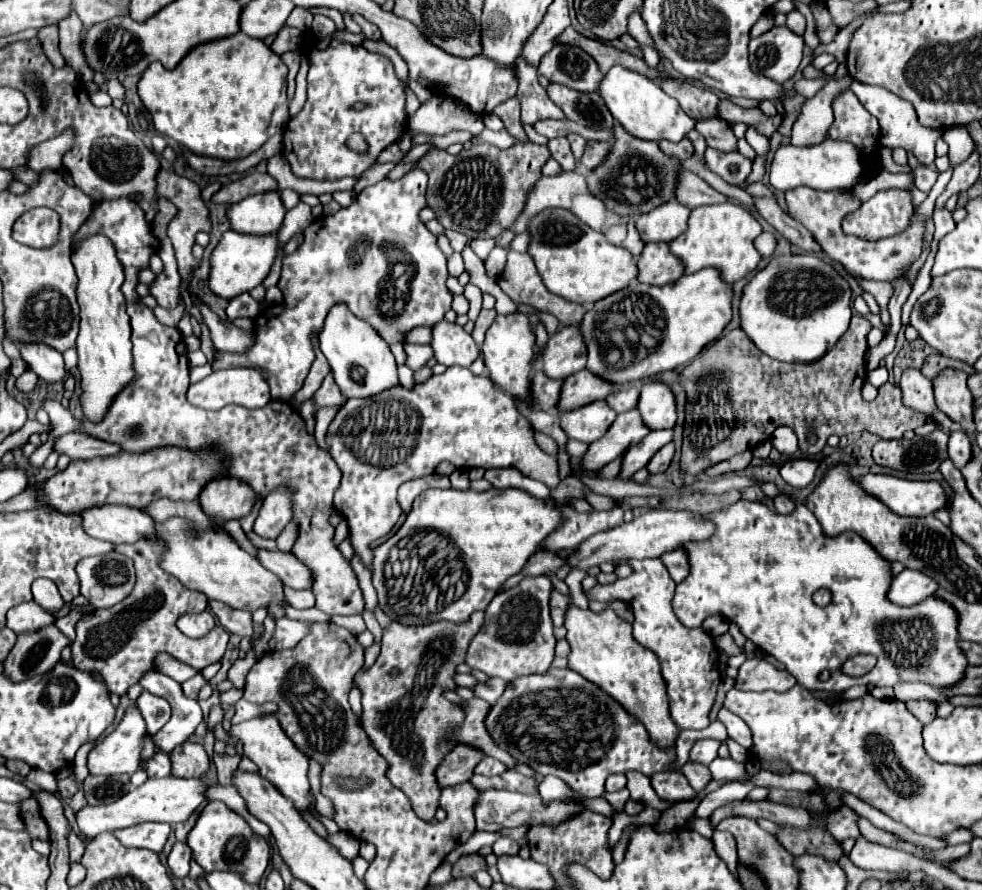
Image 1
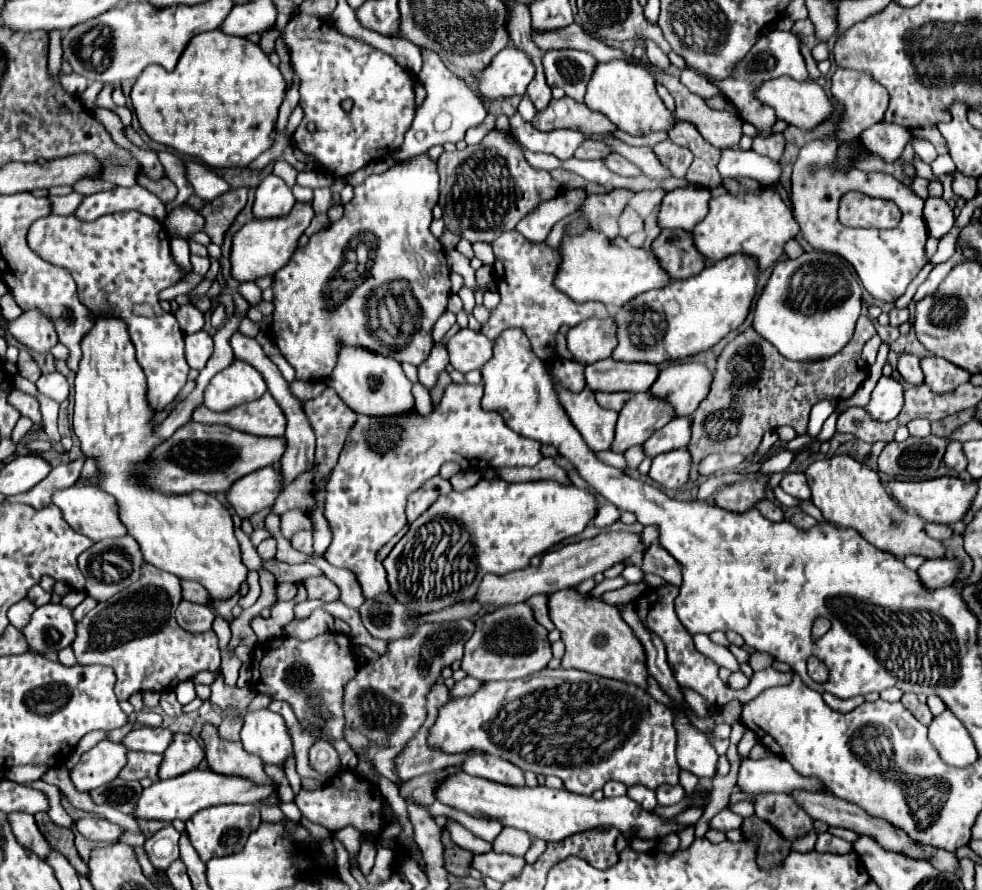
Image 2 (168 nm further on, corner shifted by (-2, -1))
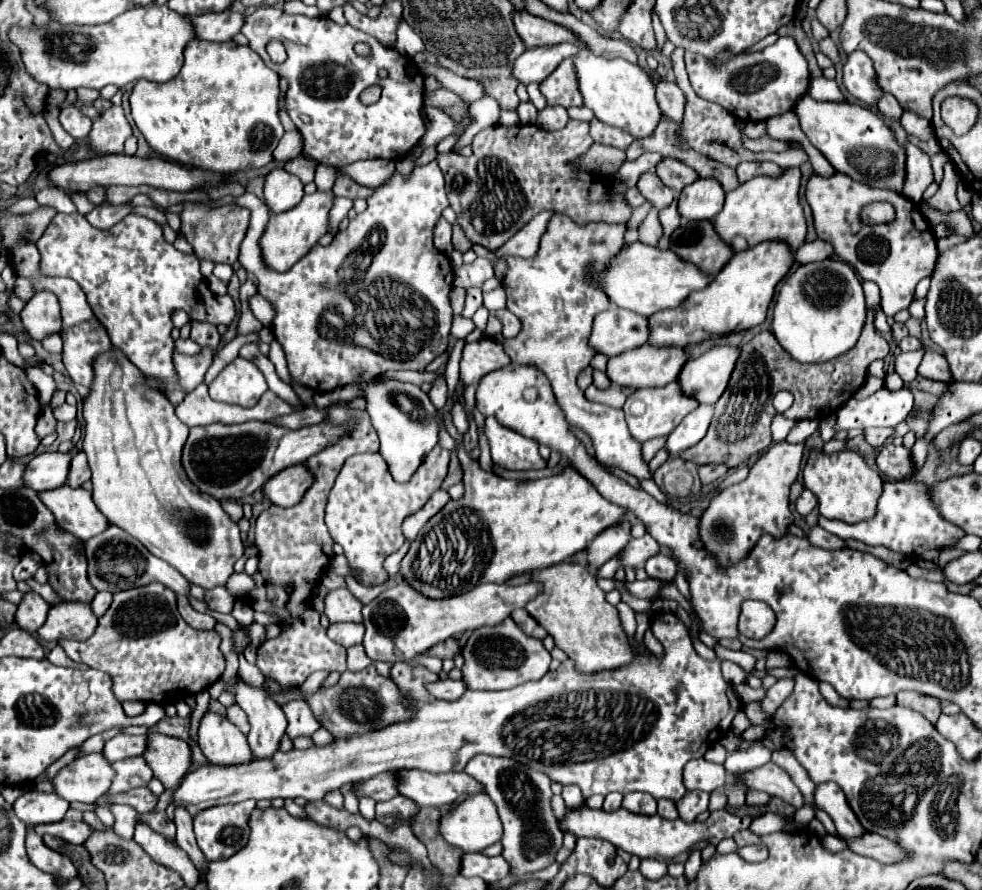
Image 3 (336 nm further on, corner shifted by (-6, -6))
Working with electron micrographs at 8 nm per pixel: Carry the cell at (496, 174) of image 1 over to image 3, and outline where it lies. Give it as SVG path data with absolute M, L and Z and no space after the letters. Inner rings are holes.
M569 119L559 131L543 131L535 125L493 125L477 133L471 157L453 151L437 155L437 163L447 181L449 205L467 239L495 251L545 209L563 213L575 223L625 223L631 207L623 203L623 197L611 197L611 187L605 181L569 165L573 157L587 153L591 145L589 123ZM607 199L611 199L611 203L605 203Z

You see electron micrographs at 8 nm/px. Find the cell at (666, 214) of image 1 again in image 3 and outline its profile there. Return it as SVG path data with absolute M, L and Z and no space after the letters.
M697 179L695 183L687 185L677 203L677 211L683 219L689 221L705 221L713 219L723 205L725 191L719 181L713 179Z

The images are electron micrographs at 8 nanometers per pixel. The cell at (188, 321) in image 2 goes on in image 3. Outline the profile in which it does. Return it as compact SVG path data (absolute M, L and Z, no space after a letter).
M191 321L191 339L205 347L205 345L213 345L219 347L219 331L215 325L211 323L201 323L201 321Z

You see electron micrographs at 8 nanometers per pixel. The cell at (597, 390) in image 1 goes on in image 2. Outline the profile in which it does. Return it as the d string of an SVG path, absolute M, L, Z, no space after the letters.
M613 358L585 368L587 388L597 392L647 392L659 376L657 364L625 364Z

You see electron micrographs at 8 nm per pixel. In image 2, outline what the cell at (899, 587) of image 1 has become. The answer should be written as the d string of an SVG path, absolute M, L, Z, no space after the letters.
M937 558L937 560L927 560L917 570L917 574L927 588L943 588L943 586L951 586L957 580L961 566L963 566L963 560Z

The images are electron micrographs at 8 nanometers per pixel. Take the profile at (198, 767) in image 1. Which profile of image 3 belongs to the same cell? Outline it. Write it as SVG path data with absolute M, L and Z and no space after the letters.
M151 733L149 749L143 755L149 761L155 777L165 785L165 789L173 789L179 781L189 773L191 767L191 745L183 739Z

